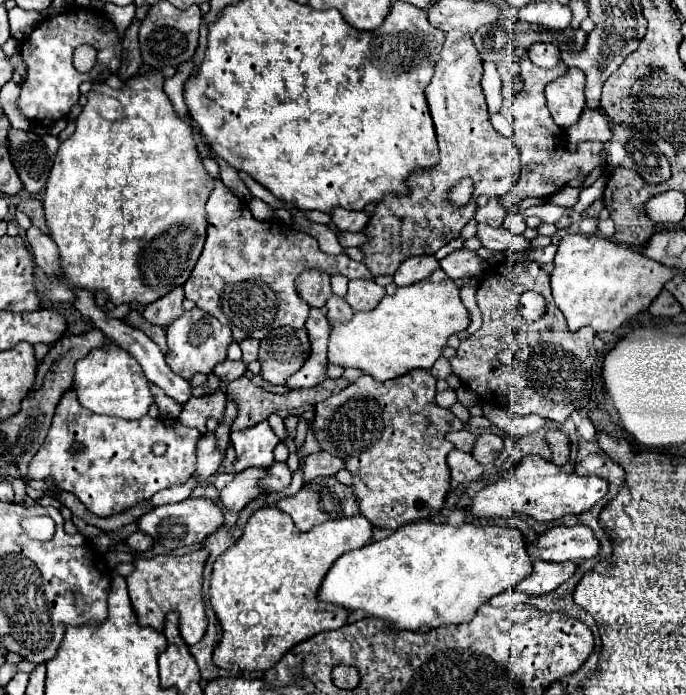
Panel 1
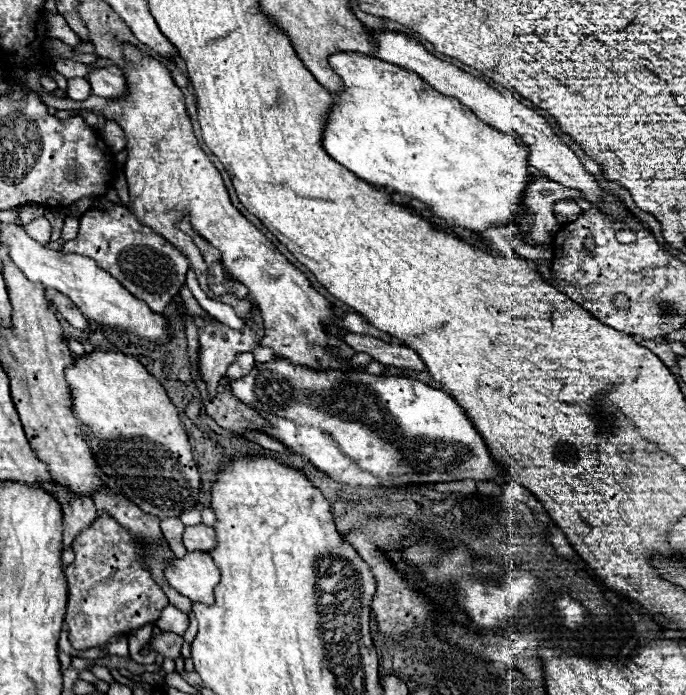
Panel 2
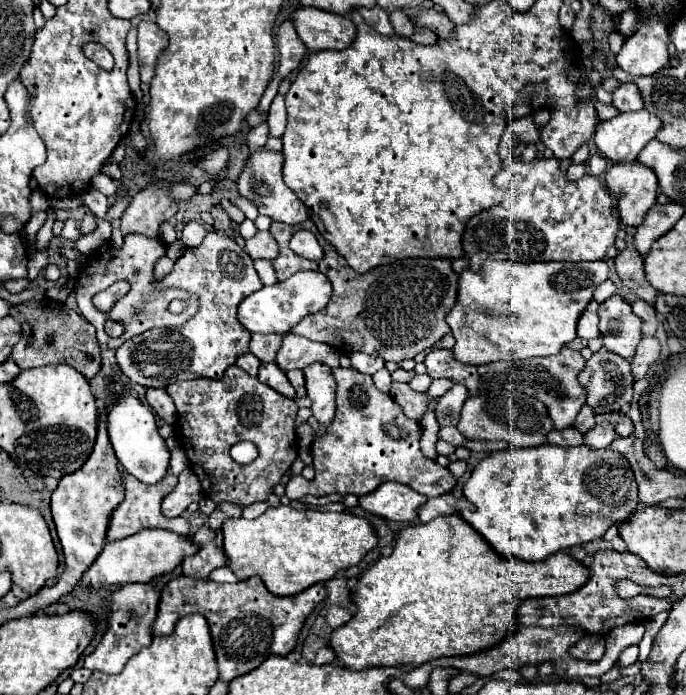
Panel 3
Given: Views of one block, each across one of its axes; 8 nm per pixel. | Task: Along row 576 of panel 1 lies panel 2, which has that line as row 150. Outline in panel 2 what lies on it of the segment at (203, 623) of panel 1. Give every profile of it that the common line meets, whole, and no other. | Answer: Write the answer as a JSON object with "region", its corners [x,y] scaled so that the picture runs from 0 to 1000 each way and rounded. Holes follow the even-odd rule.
{"region":[[[178,63],[178,78],[184,86],[178,104],[187,121],[187,135],[160,144],[134,135],[134,141],[120,147],[120,155],[140,158],[152,170],[169,173],[184,190],[187,230],[181,242],[190,271],[192,305],[198,314],[224,334],[236,337],[277,374],[294,417],[309,426],[300,412],[294,363],[286,357],[277,340],[255,327],[262,311],[274,305],[283,331],[324,363],[324,380],[332,383],[329,388],[338,394],[338,400],[364,417],[364,432],[376,440],[385,463],[385,486],[379,489],[379,498],[391,498],[402,506],[405,515],[420,515],[437,527],[507,535],[507,515],[516,509],[516,504],[507,501],[496,486],[472,478],[478,466],[487,466],[481,435],[466,426],[455,414],[452,403],[341,299],[321,247],[294,219],[280,190],[268,138],[254,121],[248,101],[192,63]]]}

